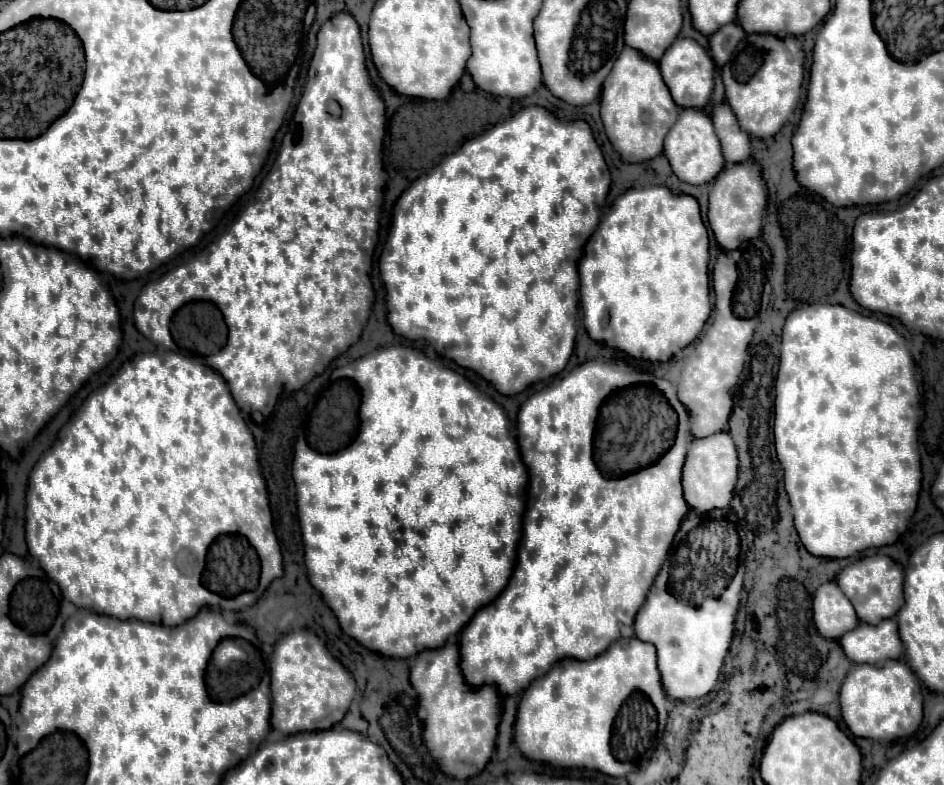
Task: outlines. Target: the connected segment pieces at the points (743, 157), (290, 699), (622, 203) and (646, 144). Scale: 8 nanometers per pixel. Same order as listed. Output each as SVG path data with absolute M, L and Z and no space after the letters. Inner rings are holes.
M726 101L712 107L712 121L714 121L716 135L722 143L724 159L730 163L748 161L750 159L750 135L740 129L736 115Z
M300 629L282 637L276 645L272 663L272 727L284 733L318 731L322 725L334 727L346 715L354 695L356 681L350 671L328 653L326 643L312 631Z
M652 185L628 189L616 197L580 259L580 303L588 335L642 361L668 361L678 349L690 345L710 315L708 241L700 203L692 195L674 193L666 185Z
M626 45L604 81L600 99L606 135L624 161L646 161L662 153L664 137L676 121L680 107L674 103L656 61Z

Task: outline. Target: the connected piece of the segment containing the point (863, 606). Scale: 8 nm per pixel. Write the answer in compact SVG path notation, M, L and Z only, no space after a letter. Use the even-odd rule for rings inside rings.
M872 555L858 559L856 563L842 569L842 573L836 577L836 583L842 589L842 593L852 601L858 619L864 623L876 625L880 619L890 619L904 605L904 571L900 563L892 561L888 555Z

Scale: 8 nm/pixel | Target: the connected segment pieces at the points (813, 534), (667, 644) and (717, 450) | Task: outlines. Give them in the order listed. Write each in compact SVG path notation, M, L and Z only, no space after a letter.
M814 303L794 309L784 323L782 333L782 349L780 363L776 375L776 401L774 401L774 439L776 453L784 467L784 487L790 497L794 525L800 535L804 547L818 557L850 557L858 551L896 543L898 537L906 531L908 519L914 515L918 505L918 493L922 487L922 467L920 457L914 451L914 435L918 429L918 385L914 379L914 359L906 347L906 339L886 321L874 315L862 315L858 311L850 311L842 305L830 303Z
M670 561L664 563L652 589L648 591L646 603L636 615L636 637L656 645L658 649L658 669L662 673L662 683L672 699L696 699L712 691L718 681L722 661L728 653L730 641L734 637L734 623L740 609L740 593L744 585L744 571L738 569L732 583L720 597L706 597L704 605L694 607L678 599L668 589L670 581Z
M720 431L704 439L694 439L690 443L682 471L682 483L684 483L684 497L694 511L706 513L716 507L726 509L730 505L736 479L738 479L738 453L732 435L728 431Z

